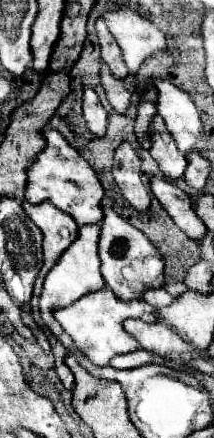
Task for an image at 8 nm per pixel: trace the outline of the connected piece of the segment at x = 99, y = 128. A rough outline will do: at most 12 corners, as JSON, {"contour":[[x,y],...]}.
{"contour":[[91,87],[83,93],[85,121],[97,137],[107,131],[109,113]]}

